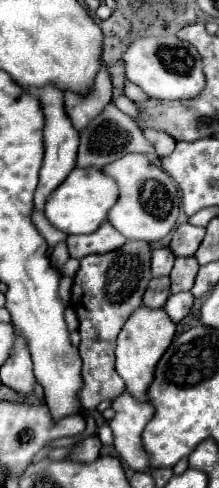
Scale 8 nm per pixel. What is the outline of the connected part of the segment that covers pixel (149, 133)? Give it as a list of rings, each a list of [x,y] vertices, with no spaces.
[[[142,126],[142,132],[152,142],[152,146],[156,148],[156,152],[158,152],[160,158],[168,156],[172,152],[172,148],[176,146],[176,140],[170,134],[162,132],[162,130],[154,130],[154,128],[148,128],[148,126]]]

